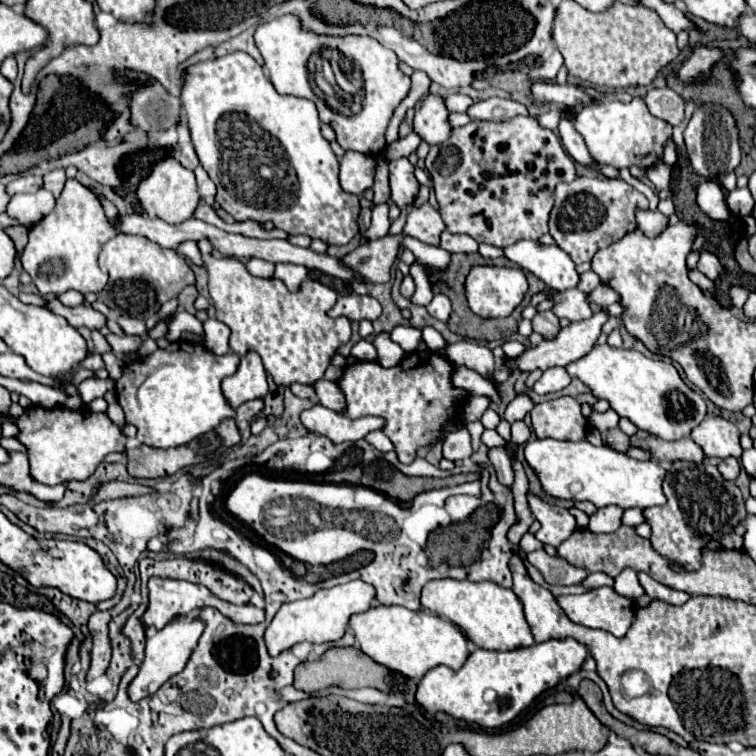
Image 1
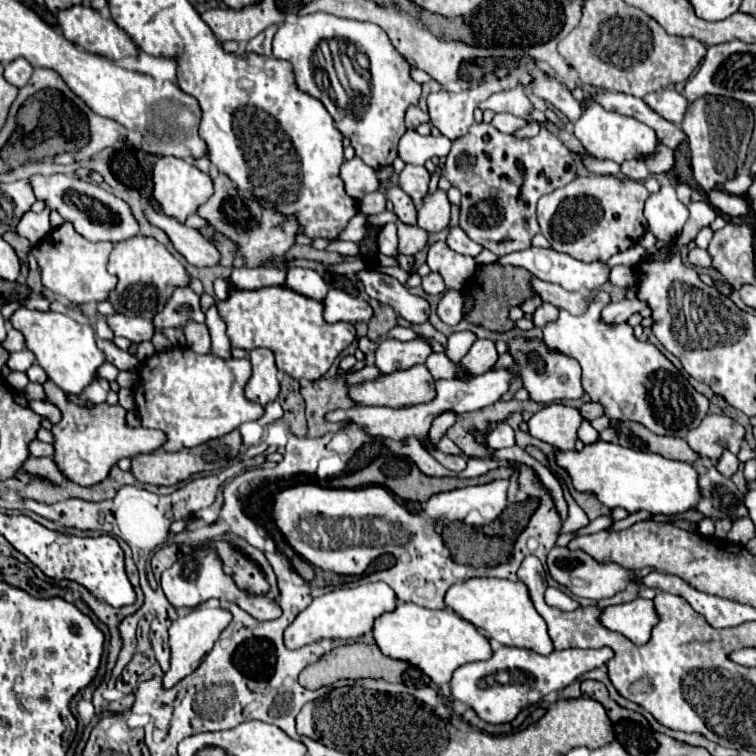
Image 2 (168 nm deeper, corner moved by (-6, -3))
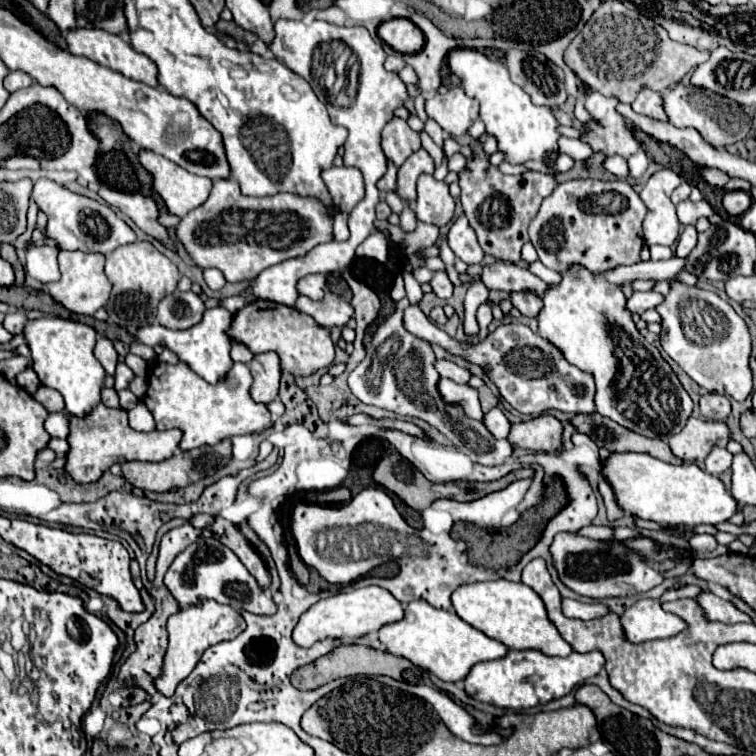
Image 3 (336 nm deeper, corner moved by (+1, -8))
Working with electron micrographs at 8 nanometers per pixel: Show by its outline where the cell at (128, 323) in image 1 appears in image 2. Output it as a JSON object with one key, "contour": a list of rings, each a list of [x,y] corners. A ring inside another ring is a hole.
{"contour":[[[190,287],[178,289],[172,299],[166,303],[164,311],[154,317],[154,327],[180,327],[186,321],[198,321],[204,323],[204,313],[200,309],[200,297],[194,295]]]}

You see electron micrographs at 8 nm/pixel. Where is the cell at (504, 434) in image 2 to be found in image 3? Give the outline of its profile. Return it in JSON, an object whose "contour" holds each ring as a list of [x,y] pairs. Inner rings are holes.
{"contour":[[[493,408],[485,414],[483,418],[483,424],[489,428],[489,432],[495,436],[495,438],[507,438],[509,436],[509,428],[511,428],[511,422],[507,420],[507,416],[501,412],[501,408]]]}

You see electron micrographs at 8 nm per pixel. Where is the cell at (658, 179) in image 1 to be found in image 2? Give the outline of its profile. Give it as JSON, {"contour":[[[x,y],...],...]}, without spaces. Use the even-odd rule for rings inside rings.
{"contour":[[[658,145],[656,151],[646,159],[646,165],[650,169],[650,173],[660,175],[660,173],[668,173],[674,167],[674,151],[666,145]]]}

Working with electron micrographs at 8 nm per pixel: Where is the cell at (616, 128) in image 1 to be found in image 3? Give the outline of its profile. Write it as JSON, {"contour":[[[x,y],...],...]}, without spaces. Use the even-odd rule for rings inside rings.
{"contour":[[[589,92],[585,96],[585,108],[597,122],[587,124],[583,140],[594,152],[600,152],[605,156],[631,156],[637,152],[639,144],[633,138],[631,130],[625,126],[623,116],[615,110],[617,104],[619,100],[615,100],[613,96],[605,96],[601,92]]]}

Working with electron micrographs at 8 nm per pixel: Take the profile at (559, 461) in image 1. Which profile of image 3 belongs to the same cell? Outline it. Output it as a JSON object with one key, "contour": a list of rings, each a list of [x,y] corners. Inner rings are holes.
{"contour":[[[611,454],[605,460],[605,468],[601,472],[609,484],[615,490],[617,496],[617,504],[627,510],[629,514],[643,518],[643,520],[653,520],[659,524],[669,524],[669,526],[697,526],[697,524],[719,524],[719,522],[727,522],[735,512],[737,512],[737,500],[731,496],[731,492],[727,492],[725,484],[717,478],[711,476],[707,472],[703,472],[697,464],[667,464],[663,460],[657,460],[653,456],[647,454]]]}

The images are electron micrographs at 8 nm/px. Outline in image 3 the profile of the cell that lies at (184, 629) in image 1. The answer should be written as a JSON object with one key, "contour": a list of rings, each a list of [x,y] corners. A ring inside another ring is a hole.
{"contour":[[[201,600],[195,606],[189,606],[185,610],[179,610],[177,614],[173,614],[167,622],[167,630],[169,630],[169,648],[163,660],[163,670],[161,674],[153,680],[155,688],[163,694],[163,696],[171,696],[177,688],[179,682],[183,682],[193,668],[197,666],[197,662],[201,660],[201,654],[213,646],[219,644],[223,640],[233,640],[239,632],[243,632],[245,628],[245,620],[241,616],[239,610],[235,610],[233,606],[227,604],[219,604],[215,600]]]}

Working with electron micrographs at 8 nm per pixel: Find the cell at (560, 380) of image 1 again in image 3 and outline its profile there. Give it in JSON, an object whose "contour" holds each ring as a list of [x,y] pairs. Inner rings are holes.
{"contour":[[[409,306],[403,316],[405,328],[431,342],[439,344],[443,350],[447,350],[453,356],[461,356],[463,360],[481,366],[487,378],[497,386],[501,398],[509,402],[517,412],[541,416],[547,410],[561,410],[569,414],[579,412],[595,412],[595,380],[589,372],[583,372],[569,364],[565,356],[555,348],[549,340],[543,340],[539,334],[535,334],[525,324],[501,324],[497,330],[489,332],[483,340],[467,338],[465,342],[451,338],[445,330],[431,324],[429,318],[421,312],[419,306]]]}

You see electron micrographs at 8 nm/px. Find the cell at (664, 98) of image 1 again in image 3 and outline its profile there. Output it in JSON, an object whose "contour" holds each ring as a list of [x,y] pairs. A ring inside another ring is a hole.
{"contour":[[[649,88],[641,90],[631,106],[633,106],[635,112],[639,112],[643,116],[649,116],[649,118],[655,118],[655,120],[667,120],[661,96],[657,92],[649,90]]]}

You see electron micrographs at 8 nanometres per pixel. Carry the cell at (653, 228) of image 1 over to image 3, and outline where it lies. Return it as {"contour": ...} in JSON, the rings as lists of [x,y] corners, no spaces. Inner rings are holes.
{"contour":[[[661,168],[639,192],[639,198],[647,206],[647,216],[643,220],[645,244],[673,246],[679,236],[679,220],[676,207],[671,202],[671,192],[681,184],[681,176],[671,168]]]}

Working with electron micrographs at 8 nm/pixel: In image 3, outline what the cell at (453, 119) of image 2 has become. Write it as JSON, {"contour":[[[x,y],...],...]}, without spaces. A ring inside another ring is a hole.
{"contour":[[[451,88],[445,94],[435,94],[427,100],[425,110],[447,134],[461,136],[473,124],[479,112],[479,102],[469,98],[463,88]]]}

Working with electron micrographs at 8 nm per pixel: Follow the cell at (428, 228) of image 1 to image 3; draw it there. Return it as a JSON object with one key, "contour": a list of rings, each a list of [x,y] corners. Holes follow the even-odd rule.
{"contour":[[[433,174],[419,176],[415,214],[421,222],[443,228],[455,214],[455,198],[449,194],[449,186],[435,180]]]}

